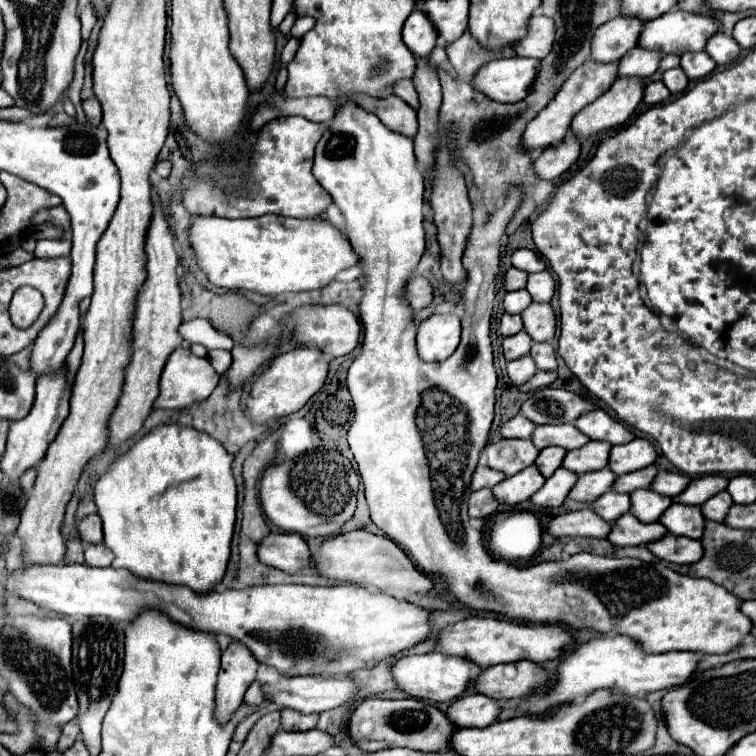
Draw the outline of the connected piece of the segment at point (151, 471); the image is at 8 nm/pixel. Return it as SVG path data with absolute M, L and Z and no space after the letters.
M161 425L153 429L149 435L145 435L141 441L137 441L125 455L117 457L109 471L95 483L95 505L99 509L99 517L103 521L103 543L113 551L115 561L111 567L115 569L127 569L139 579L151 579L159 583L171 583L171 585L185 585L195 593L209 593L219 585L225 577L225 569L231 557L231 537L233 537L233 525L235 525L235 507L237 507L237 489L235 489L235 479L231 473L231 461L233 455L225 451L225 447L209 437L207 433L195 431L191 427L179 427L179 425Z

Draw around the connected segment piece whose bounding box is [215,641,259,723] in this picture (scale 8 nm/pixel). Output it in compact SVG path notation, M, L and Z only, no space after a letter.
M233 641L231 647L223 651L215 697L215 717L219 719L219 723L229 721L231 713L241 705L247 687L255 681L257 667L259 663L251 655L251 651L239 641Z

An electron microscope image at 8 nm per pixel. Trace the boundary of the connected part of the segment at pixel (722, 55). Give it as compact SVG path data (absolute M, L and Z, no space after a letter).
M719 31L707 41L705 51L711 55L711 59L717 65L729 65L729 63L733 63L737 59L741 47L735 43L735 39L731 35L725 35L725 33Z

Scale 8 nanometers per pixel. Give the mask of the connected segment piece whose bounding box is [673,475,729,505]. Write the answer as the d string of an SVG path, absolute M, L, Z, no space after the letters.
M703 475L697 479L691 479L691 483L687 485L687 489L675 497L673 501L679 503L689 503L689 505L703 505L707 499L715 497L717 493L727 489L727 479L721 475Z

